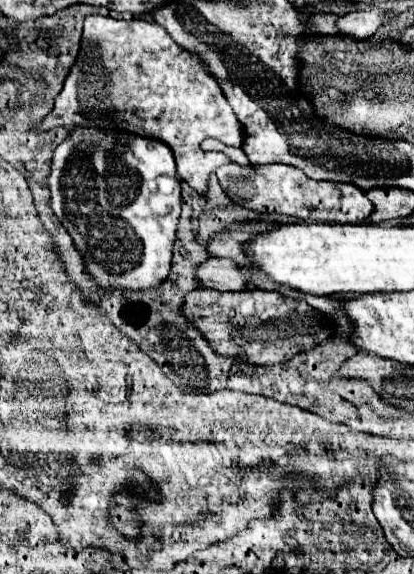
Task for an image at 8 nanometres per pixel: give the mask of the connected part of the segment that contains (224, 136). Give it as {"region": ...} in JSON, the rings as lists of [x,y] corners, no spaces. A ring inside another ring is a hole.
{"region":[[[93,16],[85,18],[81,52],[75,66],[69,72],[69,80],[65,80],[65,86],[61,94],[57,96],[53,112],[29,132],[33,136],[39,136],[41,132],[47,132],[55,126],[69,126],[77,122],[87,128],[99,124],[101,128],[127,130],[139,136],[149,136],[149,138],[157,138],[165,142],[175,154],[179,178],[185,180],[199,194],[207,194],[209,174],[215,172],[215,168],[219,168],[221,164],[229,162],[225,154],[207,154],[199,148],[199,144],[205,138],[217,138],[227,146],[241,146],[245,138],[245,134],[241,132],[243,126],[237,120],[229,102],[225,100],[219,84],[201,68],[201,64],[197,62],[193,54],[181,50],[171,40],[165,28],[149,20],[125,22],[125,20],[107,18],[107,22],[103,24],[103,30],[95,30],[93,34]]]}

